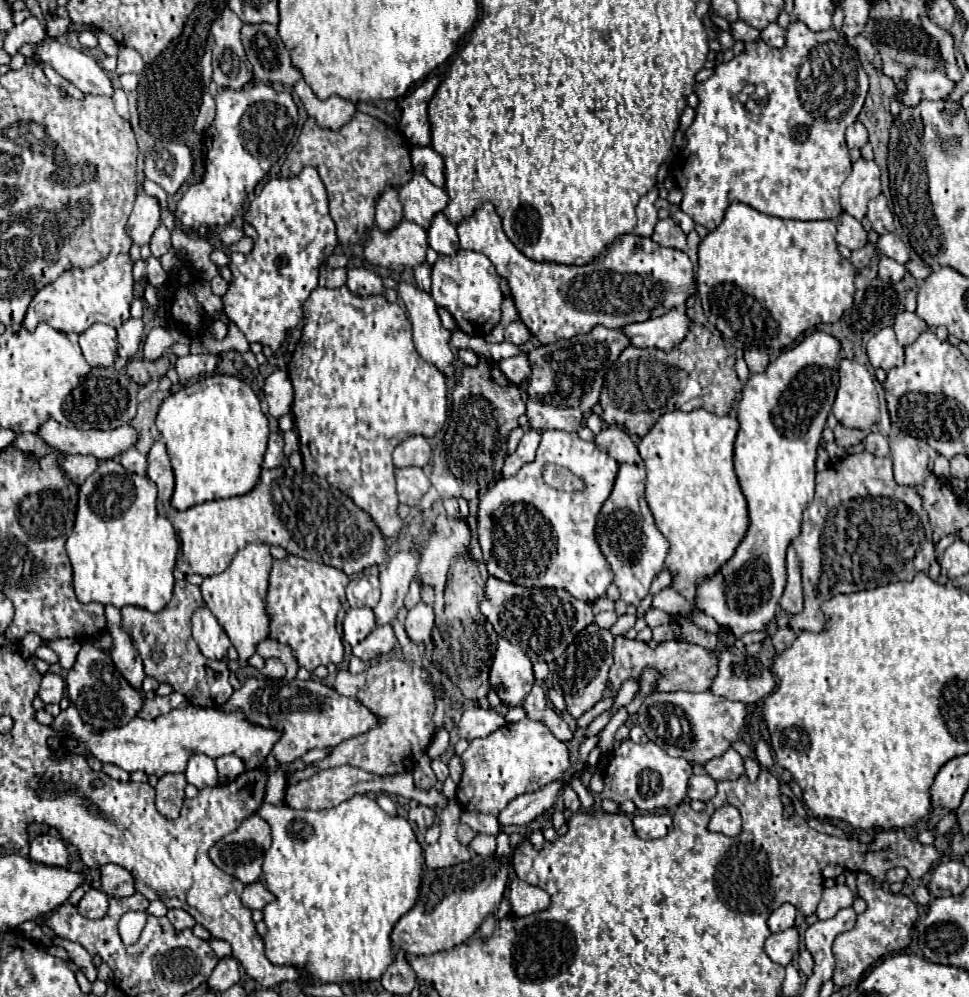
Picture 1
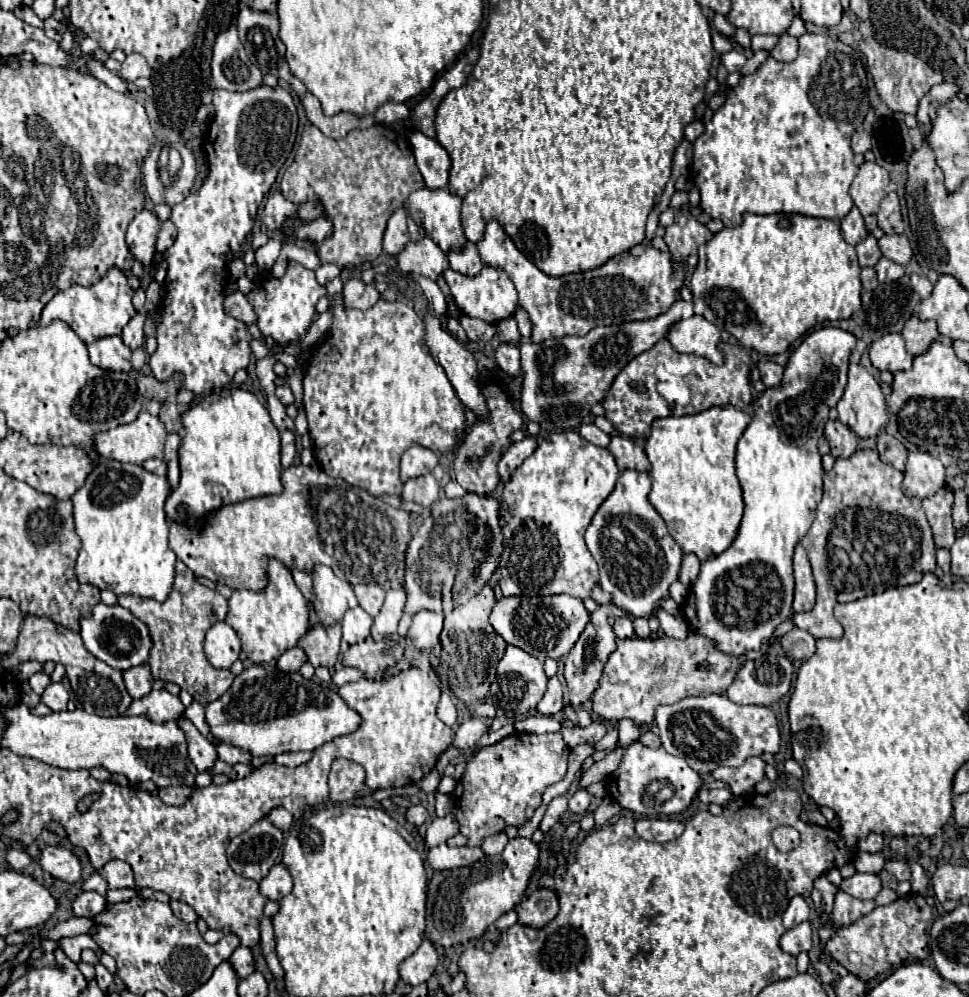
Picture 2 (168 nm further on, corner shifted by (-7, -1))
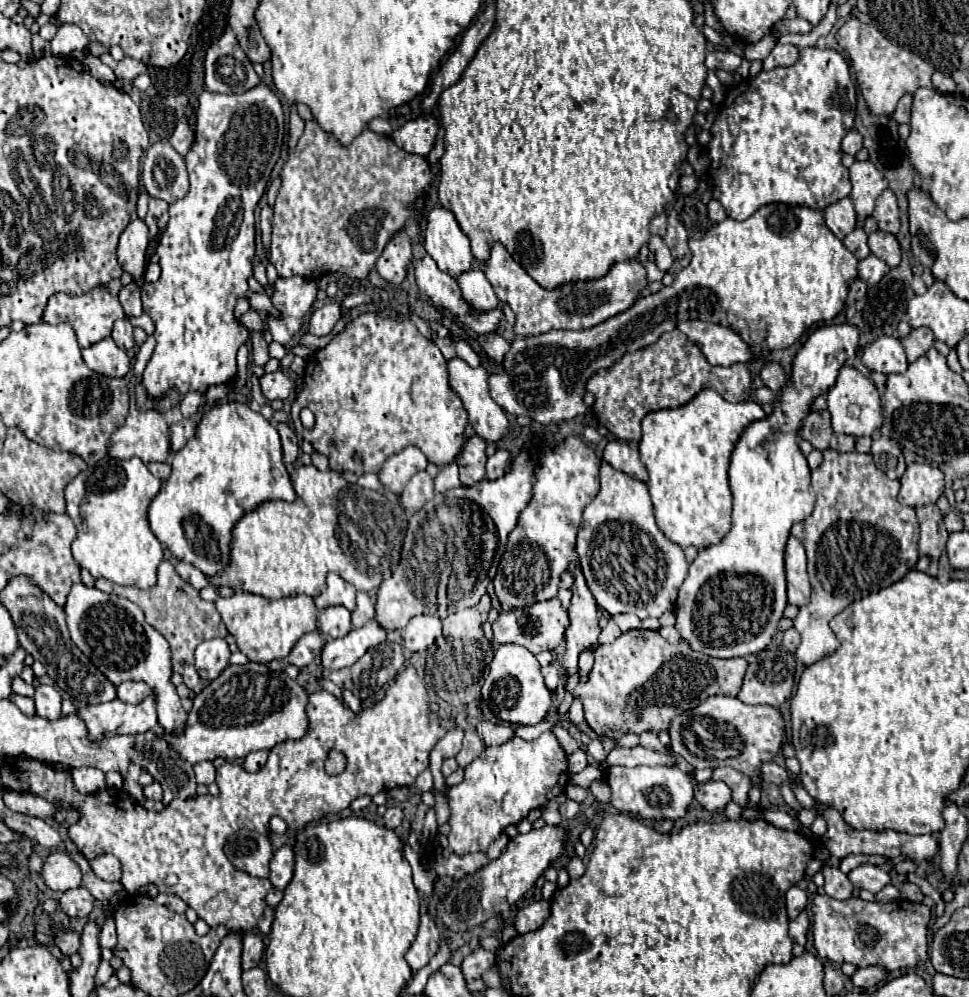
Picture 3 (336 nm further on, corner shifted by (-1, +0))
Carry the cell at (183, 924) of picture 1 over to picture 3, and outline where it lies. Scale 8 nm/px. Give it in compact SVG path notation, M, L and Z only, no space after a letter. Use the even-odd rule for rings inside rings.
M159 893L159 895L155 897L155 901L157 901L159 905L165 905L165 907L177 911L177 913L185 913L185 909L187 909L187 903L185 903L181 897L177 897L177 895L165 895L165 893Z

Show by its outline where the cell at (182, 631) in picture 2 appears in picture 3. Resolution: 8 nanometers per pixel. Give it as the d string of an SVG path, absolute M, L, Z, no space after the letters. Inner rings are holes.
M161 561L161 565L157 567L157 583L151 589L113 585L111 581L105 581L103 577L95 579L95 587L105 591L105 593L115 593L115 595L127 597L129 601L139 605L143 609L149 625L153 625L169 641L169 645L173 649L173 671L183 675L183 683L189 689L201 693L201 689L205 687L205 681L197 675L197 669L193 665L195 647L201 641L207 641L207 639L213 639L213 637L225 637L225 623L223 623L221 615L217 613L215 605L203 601L199 597L199 591L193 589L187 581L183 581L177 575L173 563L169 563L169 561Z

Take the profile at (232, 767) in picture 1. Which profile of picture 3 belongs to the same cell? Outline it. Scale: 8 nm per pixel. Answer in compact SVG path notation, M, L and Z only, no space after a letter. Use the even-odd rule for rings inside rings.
M201 761L195 765L195 775L197 775L197 783L201 785L211 785L215 781L215 767L211 761Z

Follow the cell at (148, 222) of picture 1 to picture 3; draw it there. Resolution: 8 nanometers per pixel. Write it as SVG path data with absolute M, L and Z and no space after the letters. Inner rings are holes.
M141 219L131 221L119 239L119 247L117 247L119 265L135 281L139 281L145 273L147 243L149 243L149 233L147 233L147 225Z

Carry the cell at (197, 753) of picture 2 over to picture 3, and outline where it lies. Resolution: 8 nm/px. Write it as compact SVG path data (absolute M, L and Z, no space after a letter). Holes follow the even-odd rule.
M75 583L67 595L65 613L73 643L91 659L91 663L115 687L125 681L145 681L155 695L159 725L165 731L179 733L185 727L187 713L171 683L171 649L165 637L145 621L143 611L125 597Z

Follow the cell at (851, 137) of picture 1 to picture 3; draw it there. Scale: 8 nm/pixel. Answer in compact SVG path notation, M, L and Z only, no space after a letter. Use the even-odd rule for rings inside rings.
M851 129L845 137L843 137L843 143L841 143L841 149L843 149L843 153L849 153L849 155L855 155L859 149L863 147L863 137L855 131L855 129Z

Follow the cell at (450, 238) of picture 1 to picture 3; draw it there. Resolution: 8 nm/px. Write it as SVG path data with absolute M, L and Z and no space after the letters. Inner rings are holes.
M471 269L467 273L463 273L459 279L459 287L463 291L463 297L469 305L473 305L473 309L481 309L481 311L491 311L499 307L499 299L491 287L491 283L487 281L485 273L479 269Z

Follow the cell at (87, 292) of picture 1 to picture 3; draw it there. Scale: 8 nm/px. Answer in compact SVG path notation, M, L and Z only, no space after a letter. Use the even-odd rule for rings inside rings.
M99 285L99 287L91 289L89 293L85 293L81 297L71 297L71 295L65 295L65 293L53 295L47 303L43 321L51 323L51 325L57 325L57 323L63 323L63 321L69 323L75 329L79 345L89 347L89 345L93 345L101 339L107 339L111 335L111 327L113 327L115 319L121 319L121 317L125 317L125 313L123 313L123 307L121 307L119 299L115 295L111 295L105 289L105 285Z

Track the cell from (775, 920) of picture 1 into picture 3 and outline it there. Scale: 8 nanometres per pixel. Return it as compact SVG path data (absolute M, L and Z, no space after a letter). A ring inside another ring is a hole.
M793 885L789 891L787 891L787 913L789 913L789 919L795 919L807 905L807 895L801 887Z

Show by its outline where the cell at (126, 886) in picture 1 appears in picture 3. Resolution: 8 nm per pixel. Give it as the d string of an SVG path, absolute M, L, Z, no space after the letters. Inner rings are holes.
M99 855L89 861L93 873L103 881L119 881L121 879L121 863L113 855Z

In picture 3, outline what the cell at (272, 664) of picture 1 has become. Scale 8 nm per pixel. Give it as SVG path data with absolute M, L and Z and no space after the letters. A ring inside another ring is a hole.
M319 631L305 633L305 635L297 641L297 645L295 645L293 651L287 655L285 661L291 663L291 665L297 665L299 669L303 669L305 665L309 665L309 663L321 653L323 645L325 645L325 639L323 639L323 635L321 635Z

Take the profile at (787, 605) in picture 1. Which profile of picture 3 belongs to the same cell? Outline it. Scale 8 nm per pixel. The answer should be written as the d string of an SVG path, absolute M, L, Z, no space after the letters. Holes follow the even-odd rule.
M789 537L785 547L785 575L787 575L789 603L797 607L807 605L811 593L807 577L807 557L805 557L805 547L795 537Z

